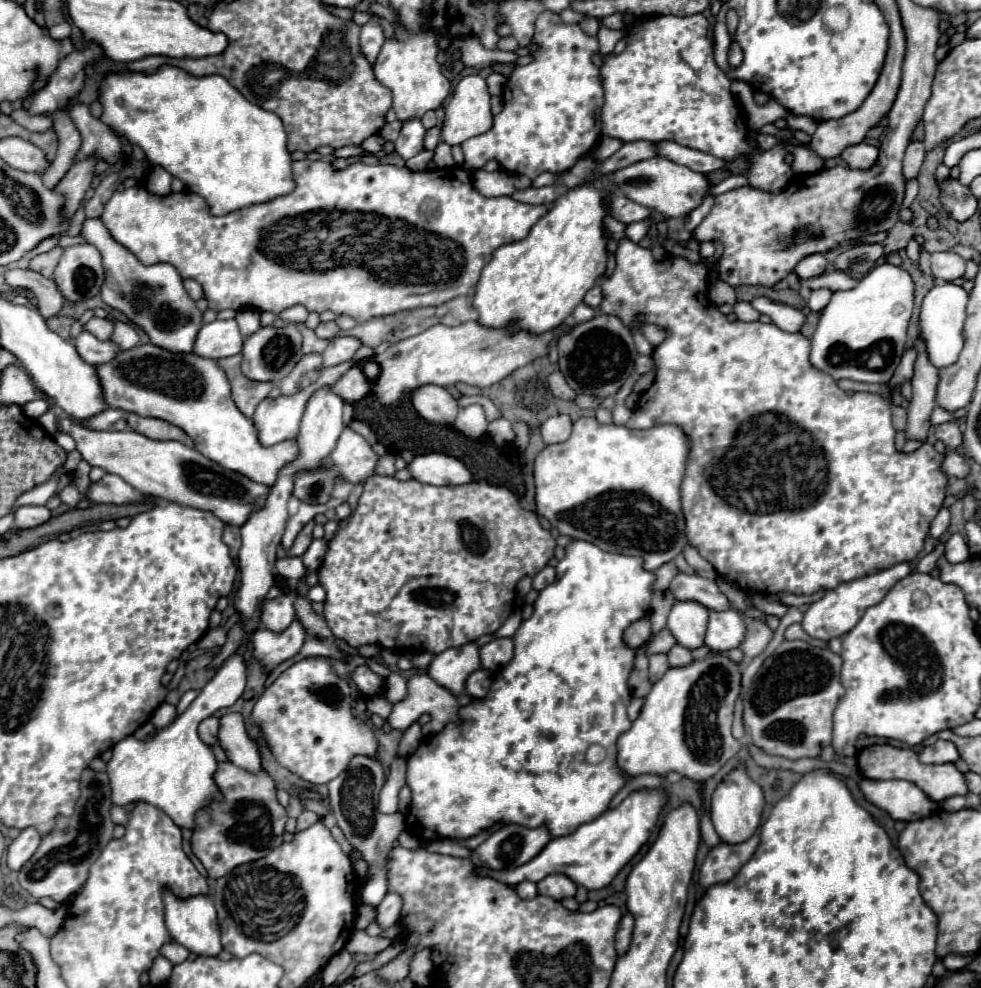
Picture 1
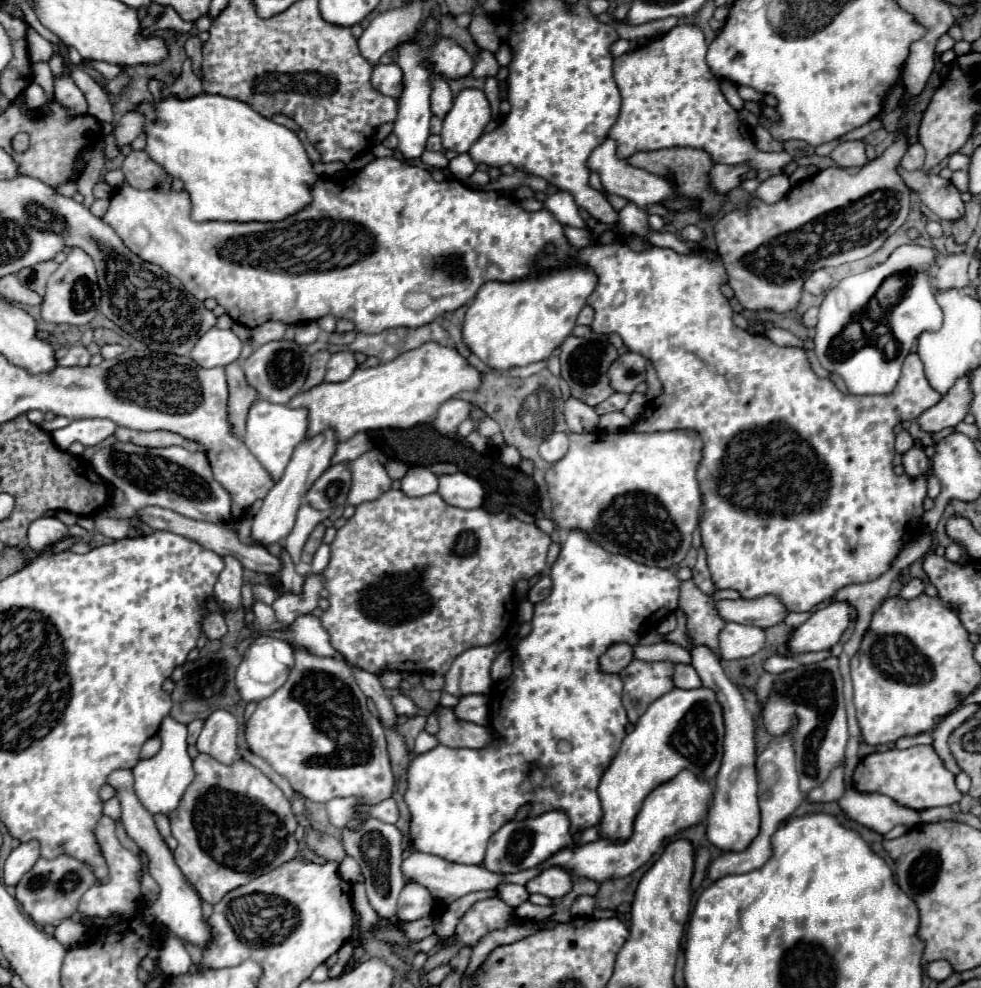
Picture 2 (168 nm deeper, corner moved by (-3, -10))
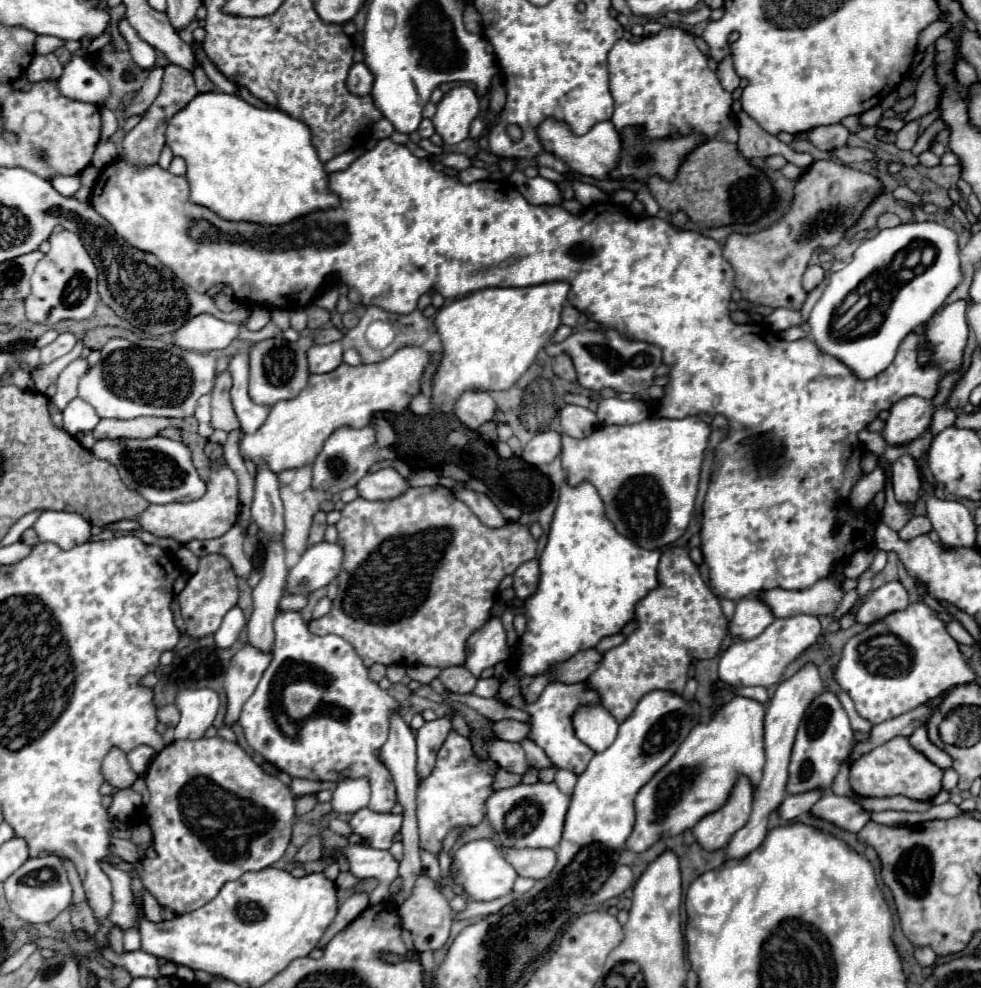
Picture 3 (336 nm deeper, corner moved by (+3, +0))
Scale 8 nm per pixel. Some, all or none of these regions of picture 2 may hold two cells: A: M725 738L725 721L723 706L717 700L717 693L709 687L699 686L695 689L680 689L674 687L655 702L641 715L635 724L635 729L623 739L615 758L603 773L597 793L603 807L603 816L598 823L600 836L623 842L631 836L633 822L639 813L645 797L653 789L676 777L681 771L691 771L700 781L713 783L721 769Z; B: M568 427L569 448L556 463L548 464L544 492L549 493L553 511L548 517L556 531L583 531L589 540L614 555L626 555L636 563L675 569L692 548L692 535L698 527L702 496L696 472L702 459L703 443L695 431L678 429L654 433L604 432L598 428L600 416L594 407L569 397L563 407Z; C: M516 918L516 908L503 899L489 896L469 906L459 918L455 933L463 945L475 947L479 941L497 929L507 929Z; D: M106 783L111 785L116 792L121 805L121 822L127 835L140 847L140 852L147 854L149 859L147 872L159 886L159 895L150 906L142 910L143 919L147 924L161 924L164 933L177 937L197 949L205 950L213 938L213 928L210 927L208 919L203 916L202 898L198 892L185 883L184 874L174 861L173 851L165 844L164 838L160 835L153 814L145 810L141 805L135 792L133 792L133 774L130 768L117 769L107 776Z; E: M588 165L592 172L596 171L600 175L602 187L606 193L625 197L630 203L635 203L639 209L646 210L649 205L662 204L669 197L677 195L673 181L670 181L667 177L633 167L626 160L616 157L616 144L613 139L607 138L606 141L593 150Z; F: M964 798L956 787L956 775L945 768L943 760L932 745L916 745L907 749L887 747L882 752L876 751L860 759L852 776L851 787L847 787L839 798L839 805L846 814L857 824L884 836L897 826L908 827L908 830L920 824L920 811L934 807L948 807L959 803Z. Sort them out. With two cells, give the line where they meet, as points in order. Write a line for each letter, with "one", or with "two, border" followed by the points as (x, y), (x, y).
A: one
B: two, border (598, 429), (593, 429), (589, 432), (569, 431)
C: one
D: one
E: one
F: two, border (851, 787), (863, 792), (881, 792), (894, 798), (902, 805), (910, 806), (919, 811)

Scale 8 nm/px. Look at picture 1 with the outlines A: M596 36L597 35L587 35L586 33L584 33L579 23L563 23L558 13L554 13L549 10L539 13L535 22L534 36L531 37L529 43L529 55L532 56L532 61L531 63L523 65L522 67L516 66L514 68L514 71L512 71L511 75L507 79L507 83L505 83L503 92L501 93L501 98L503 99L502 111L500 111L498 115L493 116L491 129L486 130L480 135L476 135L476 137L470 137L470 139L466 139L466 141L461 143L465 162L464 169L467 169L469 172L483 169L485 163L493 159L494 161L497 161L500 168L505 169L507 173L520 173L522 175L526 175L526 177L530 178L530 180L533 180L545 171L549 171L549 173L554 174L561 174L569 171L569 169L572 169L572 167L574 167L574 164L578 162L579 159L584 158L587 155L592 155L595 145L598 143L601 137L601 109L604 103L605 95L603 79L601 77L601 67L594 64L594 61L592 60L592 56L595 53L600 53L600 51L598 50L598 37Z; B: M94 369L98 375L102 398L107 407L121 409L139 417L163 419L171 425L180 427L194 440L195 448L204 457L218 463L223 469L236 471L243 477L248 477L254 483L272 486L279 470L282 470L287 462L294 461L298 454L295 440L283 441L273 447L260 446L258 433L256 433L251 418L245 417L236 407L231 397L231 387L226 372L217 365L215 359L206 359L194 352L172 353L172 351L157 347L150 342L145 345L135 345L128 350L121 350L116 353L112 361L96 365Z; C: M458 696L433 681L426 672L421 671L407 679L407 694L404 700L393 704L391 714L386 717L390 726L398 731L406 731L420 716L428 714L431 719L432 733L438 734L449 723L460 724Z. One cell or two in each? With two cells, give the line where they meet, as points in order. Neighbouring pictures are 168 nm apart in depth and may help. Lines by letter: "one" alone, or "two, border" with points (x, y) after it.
A: one
B: one
C: one

